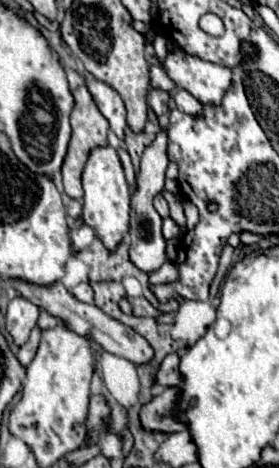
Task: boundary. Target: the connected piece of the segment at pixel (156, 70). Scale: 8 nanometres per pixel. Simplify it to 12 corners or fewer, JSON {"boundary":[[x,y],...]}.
{"boundary":[[156,55],[148,59],[152,87],[174,91],[176,83],[168,79]]}

